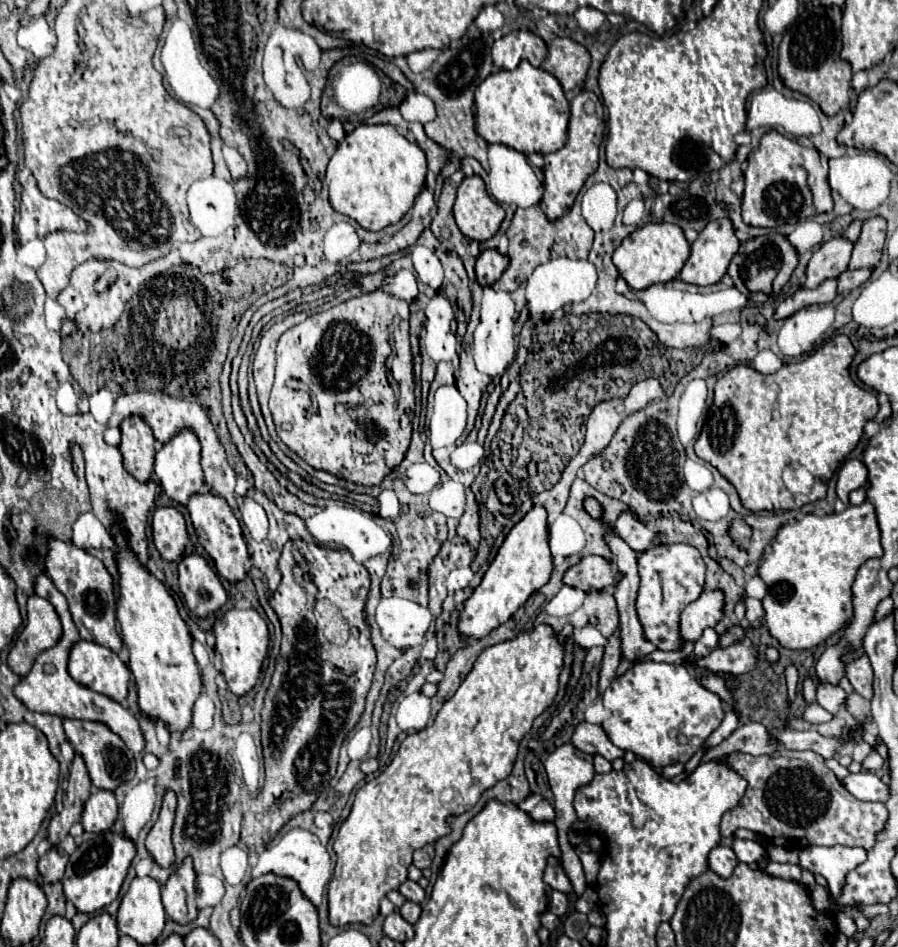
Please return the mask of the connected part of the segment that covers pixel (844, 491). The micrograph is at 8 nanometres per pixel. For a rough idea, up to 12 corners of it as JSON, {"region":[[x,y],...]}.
{"region":[[858,459],[838,471],[838,499],[848,507],[850,491],[864,487],[868,469]]}

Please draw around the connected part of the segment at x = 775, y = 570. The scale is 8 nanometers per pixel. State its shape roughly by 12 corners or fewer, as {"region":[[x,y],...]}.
{"region":[[870,501],[784,525],[758,569],[770,635],[824,643],[880,555]]}

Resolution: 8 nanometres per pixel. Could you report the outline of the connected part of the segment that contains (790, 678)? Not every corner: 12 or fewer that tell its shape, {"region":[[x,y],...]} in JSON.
{"region":[[793,665],[785,668],[788,704],[796,697],[799,673]]}

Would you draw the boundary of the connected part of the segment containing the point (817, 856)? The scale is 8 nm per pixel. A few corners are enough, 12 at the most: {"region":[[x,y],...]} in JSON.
{"region":[[806,847],[800,867],[822,875],[830,909],[838,907],[848,871],[864,863],[860,847]]}

